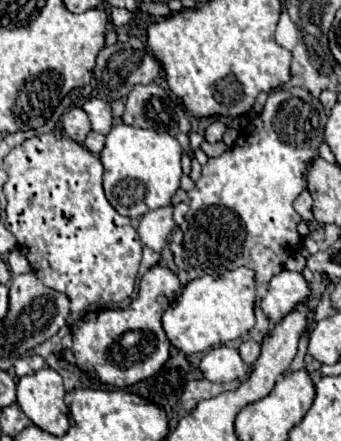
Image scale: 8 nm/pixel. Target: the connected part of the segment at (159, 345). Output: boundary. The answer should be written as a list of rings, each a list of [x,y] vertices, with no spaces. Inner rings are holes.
[[[152,266],[140,280],[138,298],[126,310],[104,309],[96,314],[86,314],[74,330],[72,352],[76,364],[94,374],[100,382],[126,388],[140,380],[154,376],[170,358],[170,340],[162,328],[162,314],[180,296],[182,284],[178,276],[164,266]]]

